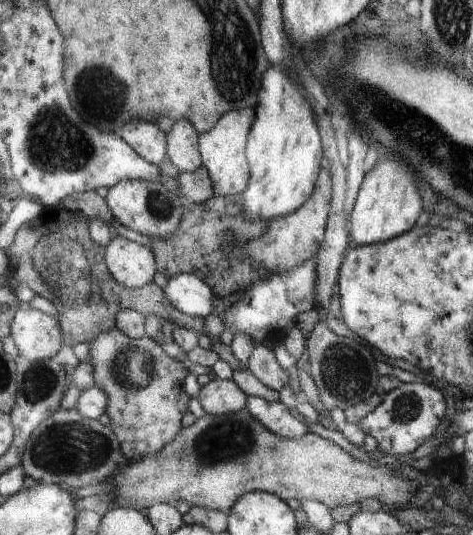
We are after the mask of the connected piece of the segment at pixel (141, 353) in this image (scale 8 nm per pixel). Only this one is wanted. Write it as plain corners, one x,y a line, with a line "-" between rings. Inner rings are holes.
118,327
113,331
102,333
92,344
90,355
95,363
97,386
109,393
108,415
112,419
111,426
121,440
123,451
130,461
141,461
149,455
163,451
181,431
181,419
188,411
189,395
183,389
183,379
187,377
187,369
167,353
165,347
151,336
133,338

